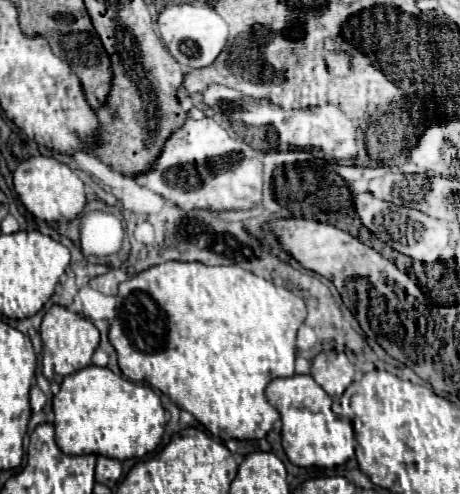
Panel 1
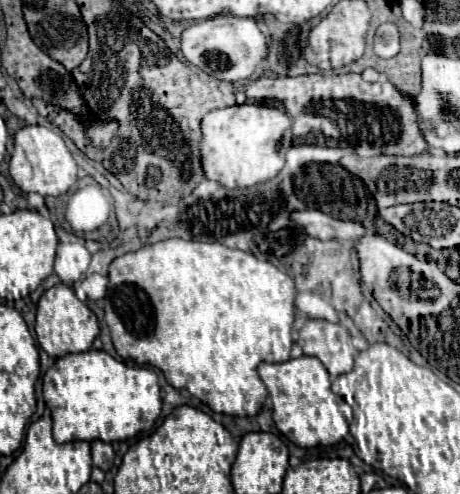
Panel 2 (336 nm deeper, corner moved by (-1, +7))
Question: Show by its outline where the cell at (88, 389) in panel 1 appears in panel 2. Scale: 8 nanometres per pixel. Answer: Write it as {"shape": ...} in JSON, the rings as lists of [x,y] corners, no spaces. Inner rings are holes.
{"shape":[[[97,349],[59,357],[43,377],[43,397],[47,407],[51,409],[53,439],[57,443],[69,443],[77,439],[83,441],[101,439],[105,443],[125,441],[141,431],[151,431],[161,413],[161,391],[157,383],[157,373],[149,367],[125,367],[125,363],[117,361],[107,351]]]}

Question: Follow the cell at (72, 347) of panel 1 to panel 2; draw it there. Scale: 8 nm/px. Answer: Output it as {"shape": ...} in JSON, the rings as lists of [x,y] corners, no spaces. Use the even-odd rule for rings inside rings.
{"shape":[[[59,283],[47,289],[37,303],[35,335],[37,335],[39,345],[51,357],[63,357],[67,353],[89,351],[93,345],[93,339],[99,335],[99,323],[97,323],[95,313],[75,297],[75,291],[69,285]]]}

